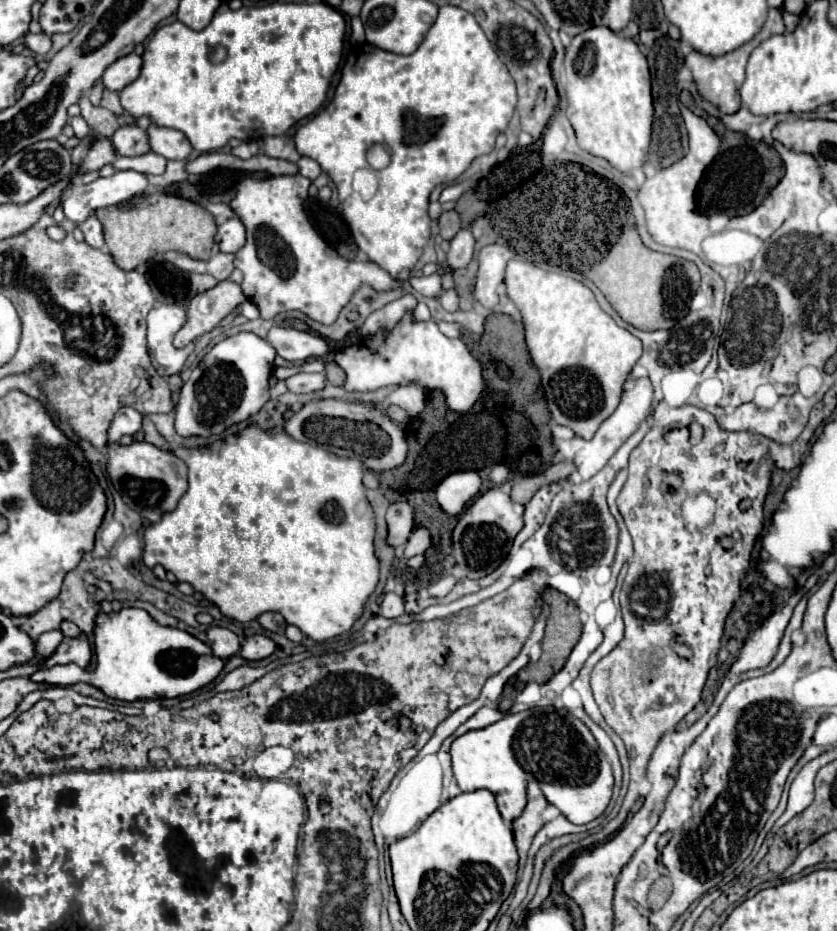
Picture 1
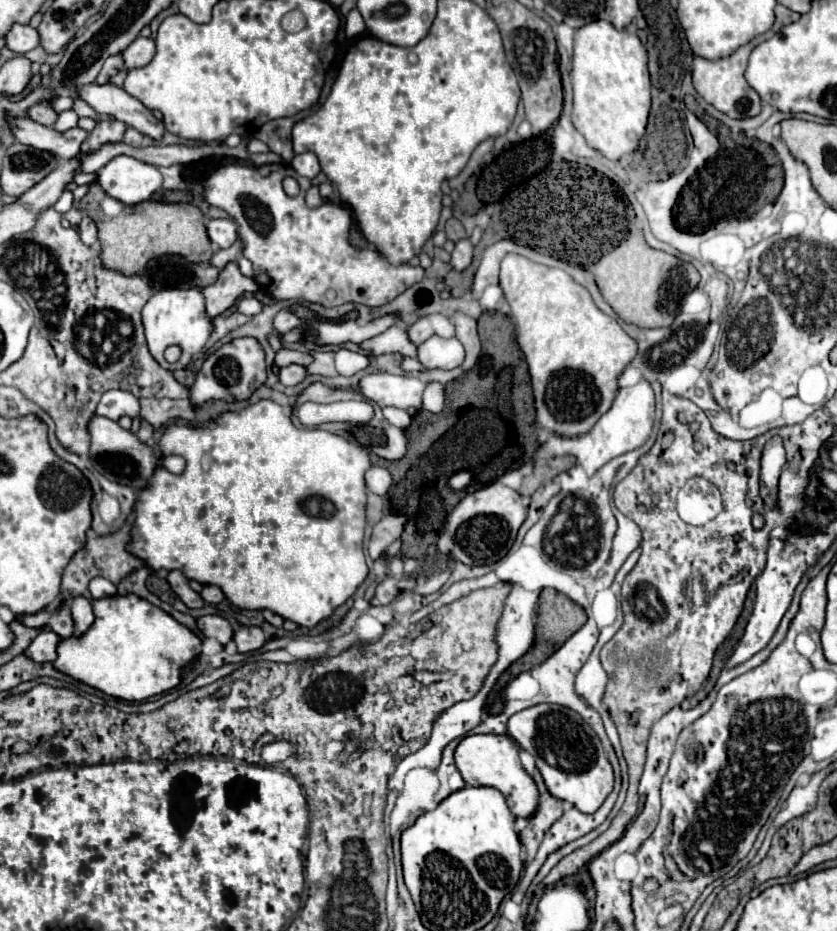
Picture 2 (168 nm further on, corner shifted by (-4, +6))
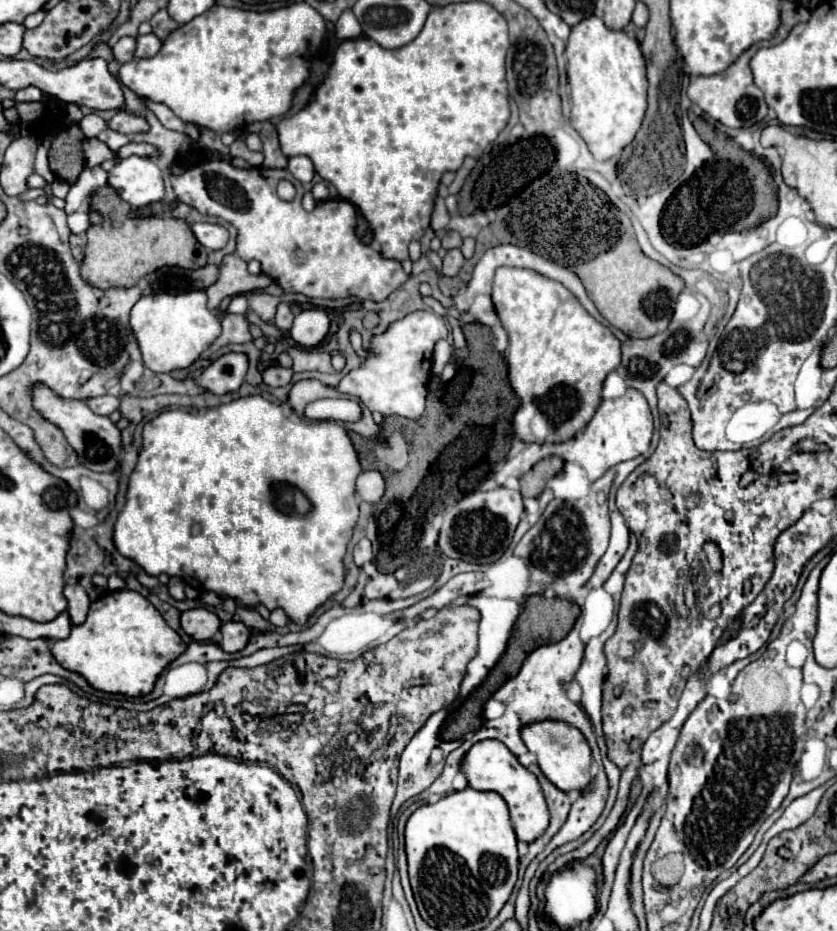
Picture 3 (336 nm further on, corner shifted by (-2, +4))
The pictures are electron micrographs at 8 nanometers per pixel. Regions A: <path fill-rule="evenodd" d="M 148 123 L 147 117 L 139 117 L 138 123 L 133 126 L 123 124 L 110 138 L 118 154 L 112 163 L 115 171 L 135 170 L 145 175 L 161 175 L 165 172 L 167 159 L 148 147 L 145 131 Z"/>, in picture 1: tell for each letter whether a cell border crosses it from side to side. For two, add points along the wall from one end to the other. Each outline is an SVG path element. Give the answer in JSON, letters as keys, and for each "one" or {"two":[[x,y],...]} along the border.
{"A":{"two":[[150,151],[138,155],[118,155]]}}

